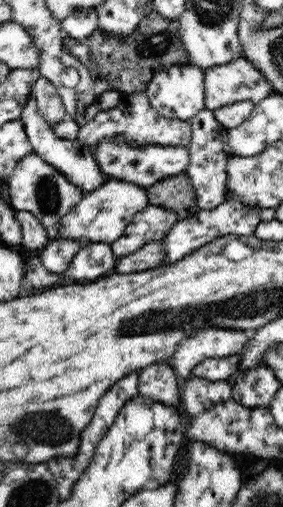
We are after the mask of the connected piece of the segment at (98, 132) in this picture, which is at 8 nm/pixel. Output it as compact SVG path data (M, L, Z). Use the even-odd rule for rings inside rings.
M143 92L123 94L117 107L110 110L101 110L87 125L79 128L78 138L84 141L95 155L97 143L109 137L122 137L128 145L161 145L161 146L183 146L190 144L192 136L190 120L167 119L160 116L147 99Z

